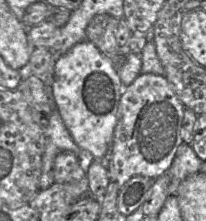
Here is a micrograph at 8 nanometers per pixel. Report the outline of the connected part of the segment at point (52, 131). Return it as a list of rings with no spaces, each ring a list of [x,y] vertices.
[[[56,105],[45,129],[45,136],[47,142],[42,157],[42,171],[39,179],[40,190],[50,188],[55,183],[53,177],[53,164],[57,154],[61,150],[68,150],[76,154],[81,161],[82,169],[87,173],[88,167],[94,158],[89,152],[82,150],[75,143],[66,128]]]

